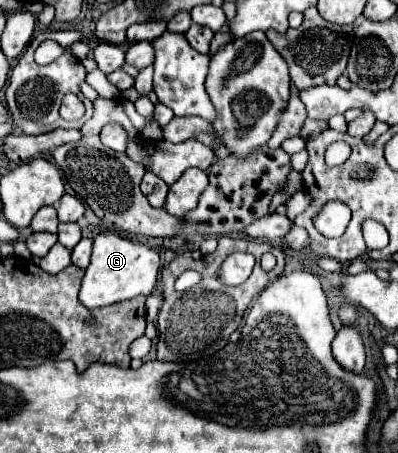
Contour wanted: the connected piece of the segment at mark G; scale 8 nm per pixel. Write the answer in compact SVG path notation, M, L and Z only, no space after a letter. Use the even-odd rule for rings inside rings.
M99 233L93 239L91 265L85 271L83 285L79 291L79 301L87 309L113 305L137 295L149 295L157 283L159 273L159 253L154 248L141 243L133 243L117 233Z

